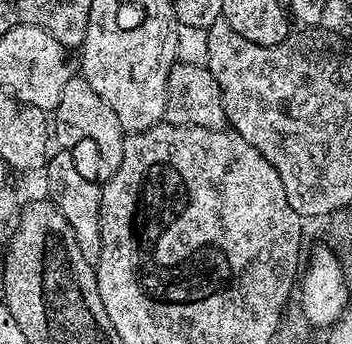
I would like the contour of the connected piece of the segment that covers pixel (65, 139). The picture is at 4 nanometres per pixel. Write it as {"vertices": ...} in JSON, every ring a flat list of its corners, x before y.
{"vertices":[[73,78,66,82,66,90,62,90,62,102,58,102,54,113,54,140,61,149,75,149,75,144,80,144,83,140,89,140,96,147,96,152,107,168,100,168,94,172,95,177,100,180,107,180,113,172,122,166,122,150,126,133,124,127,118,122,118,114,106,106,83,78]]}

